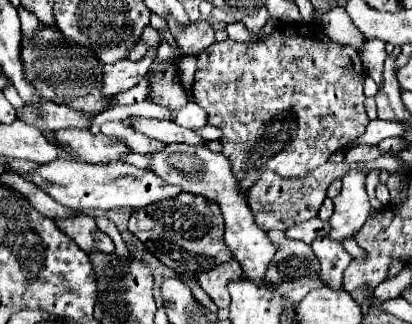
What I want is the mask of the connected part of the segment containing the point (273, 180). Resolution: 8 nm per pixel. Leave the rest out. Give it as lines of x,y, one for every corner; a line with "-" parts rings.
383,157
383,159
377,159
377,161
369,161
369,163
351,163
351,165
347,165
347,163
325,163
319,169
307,173
305,177
289,177
289,179
287,177
279,177
277,173
265,171
259,177
259,189
249,189
247,191
247,201
249,201
249,207
251,207
253,215
255,215
255,221
265,231
271,231
271,229
285,231
287,227
291,227
295,223
309,221
309,219
317,217
317,211
319,211
319,207
323,205
323,201
327,197
327,187
335,179
341,179
351,169
361,169
365,175
371,173
373,169
389,169
389,173
395,173
391,163
395,163
395,161
389,159
389,157

